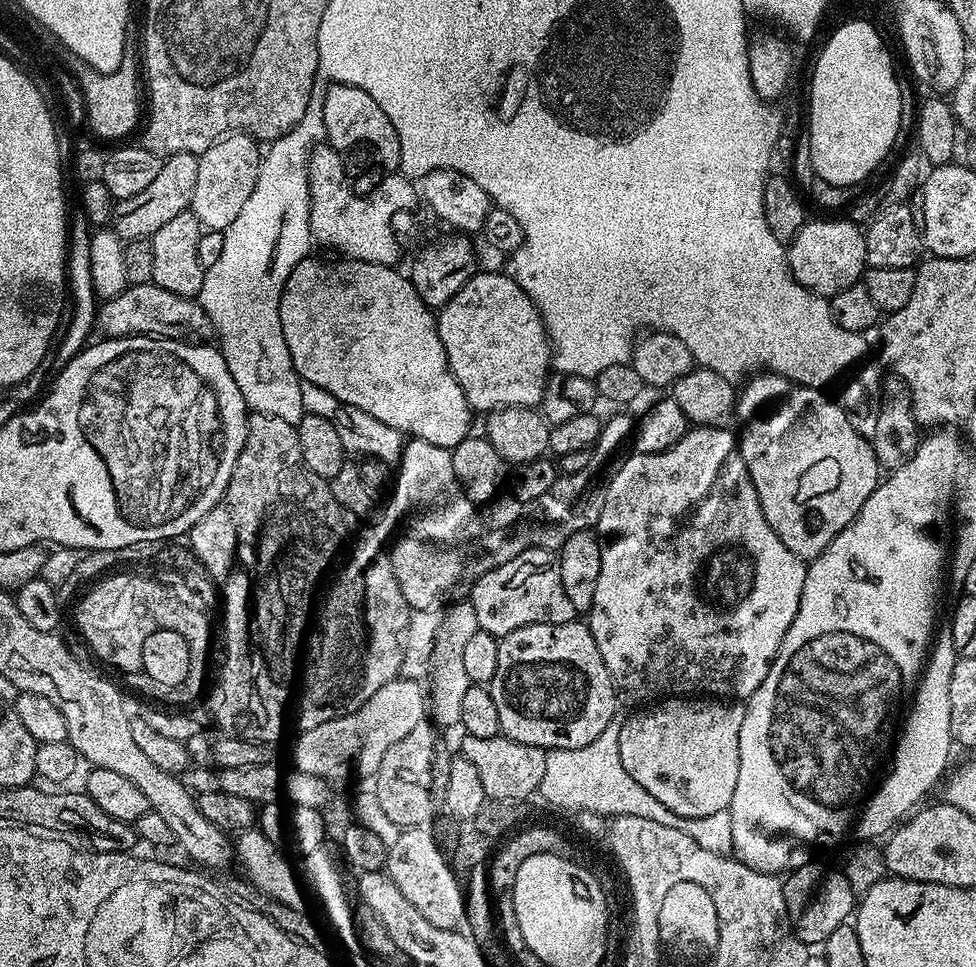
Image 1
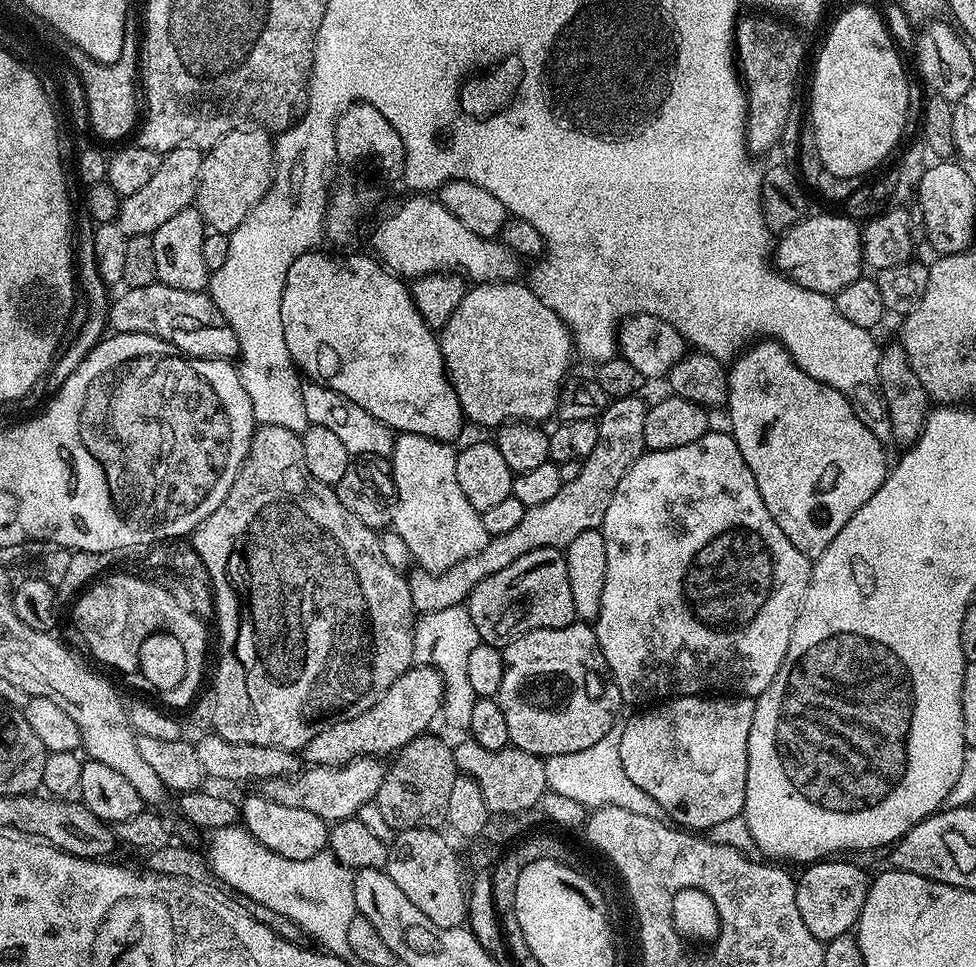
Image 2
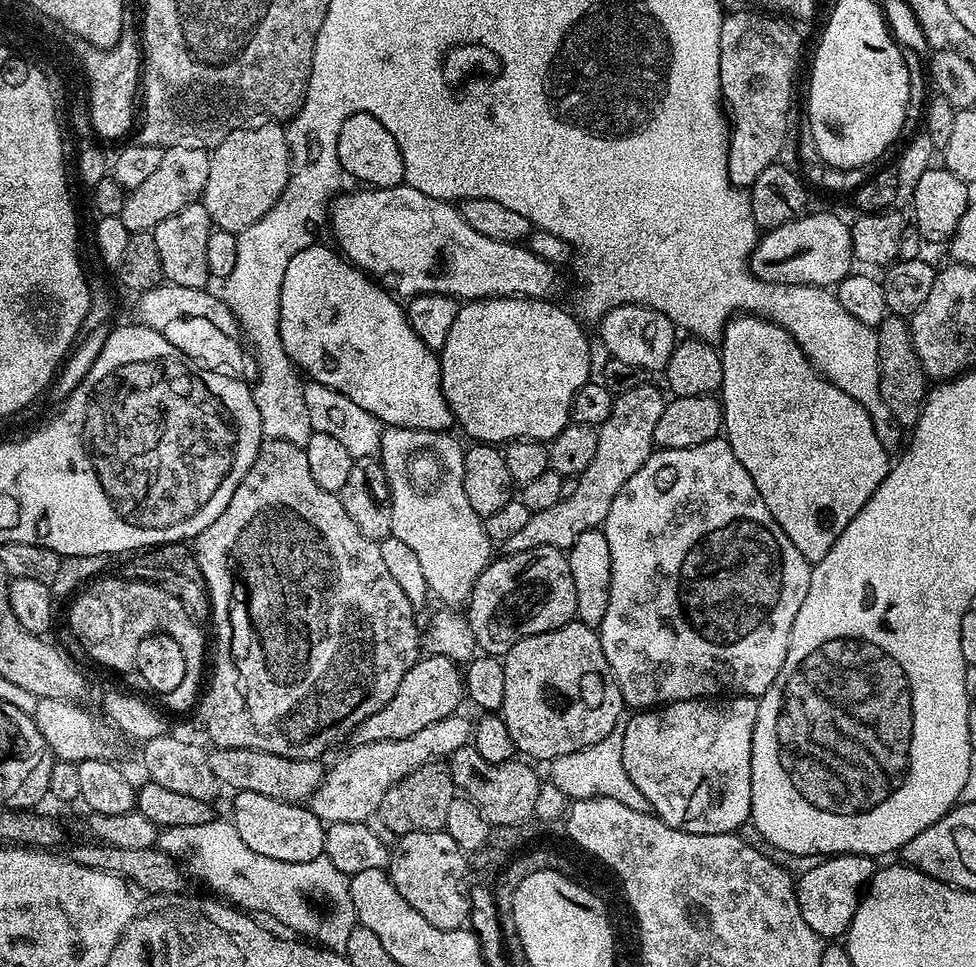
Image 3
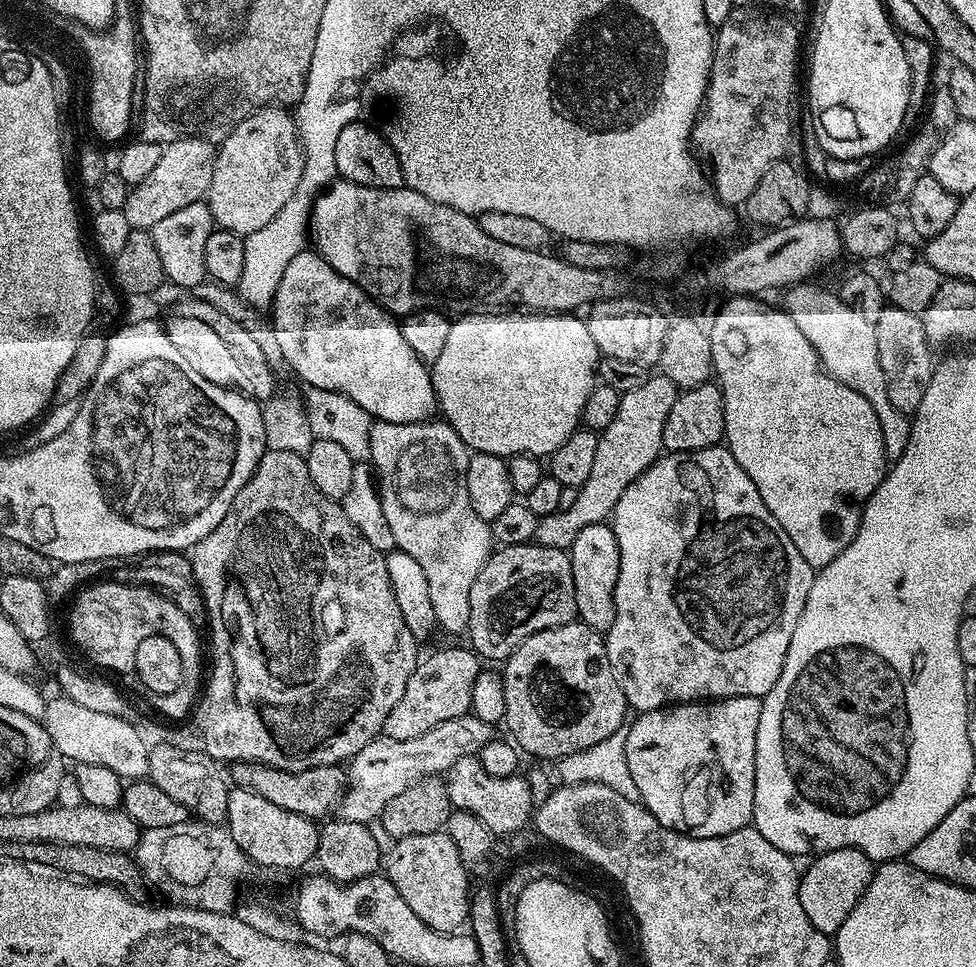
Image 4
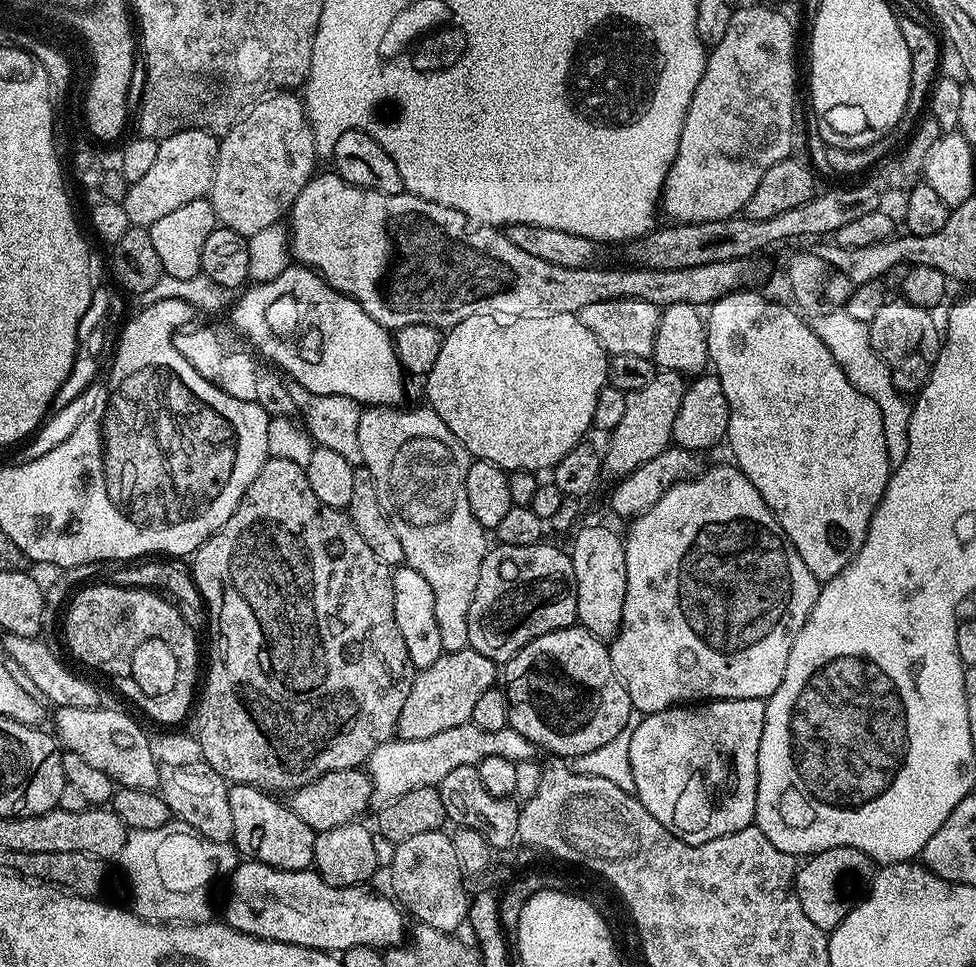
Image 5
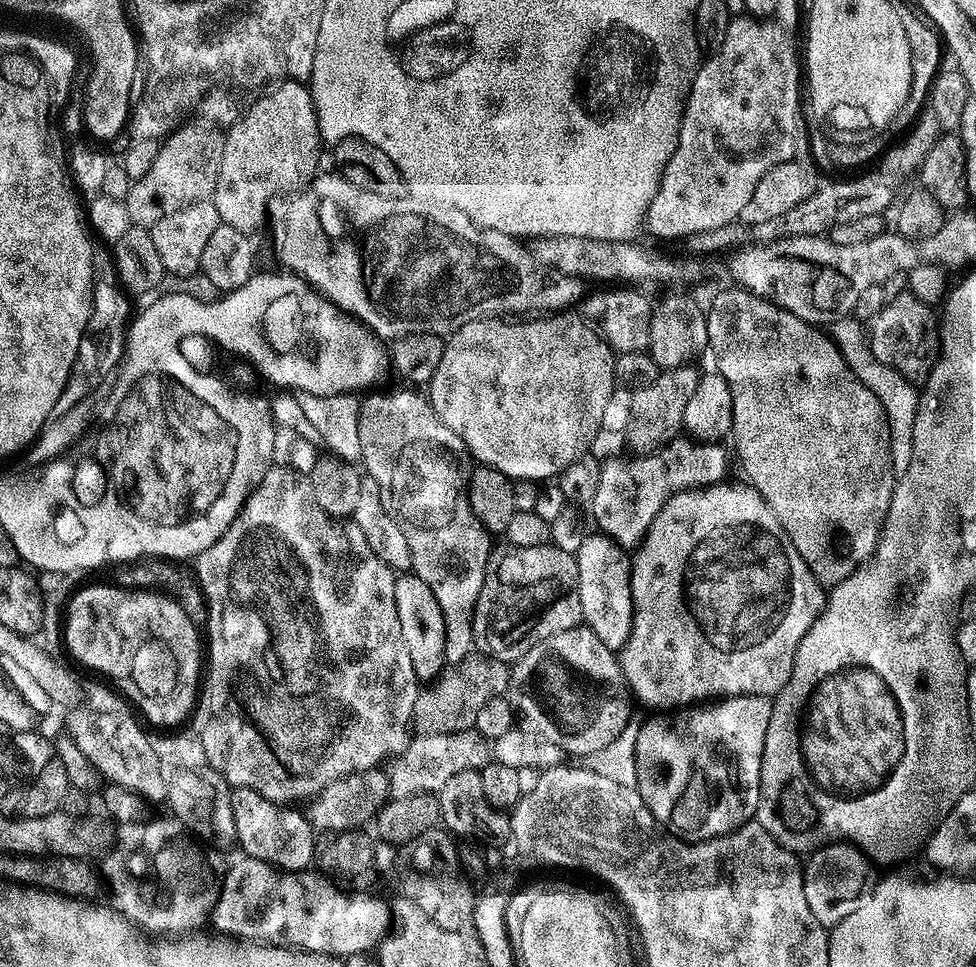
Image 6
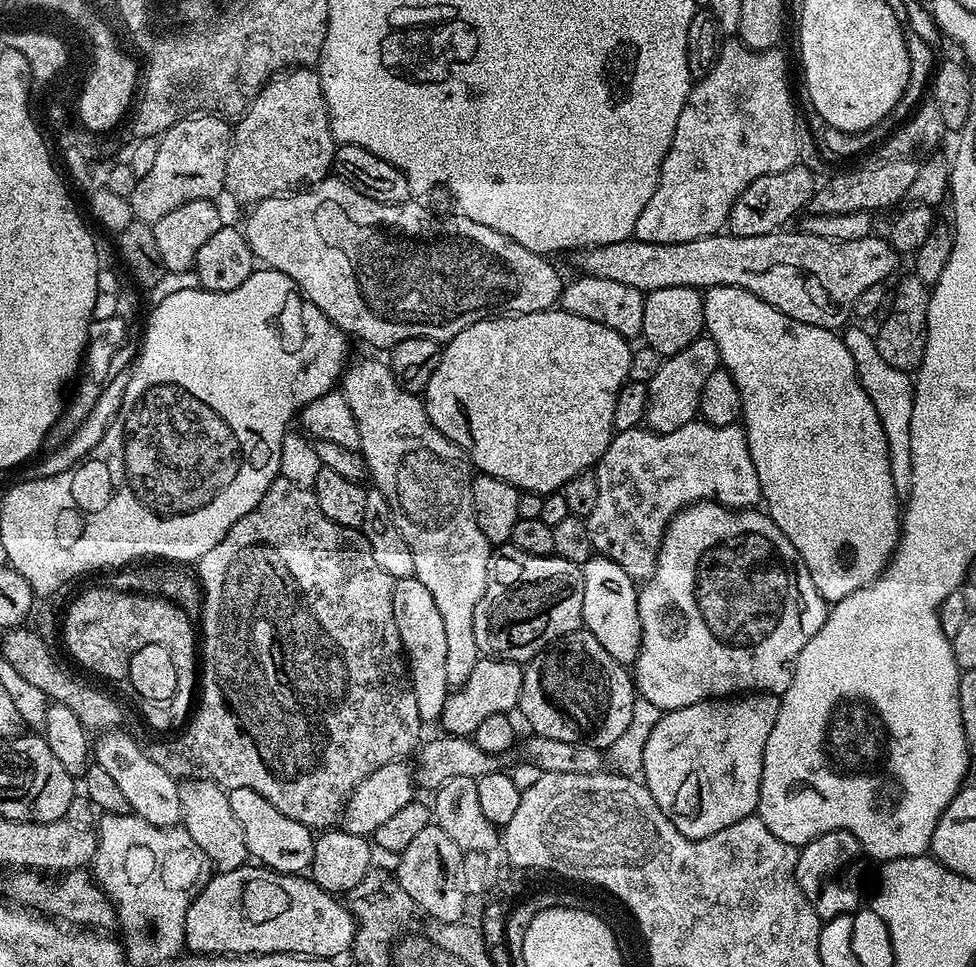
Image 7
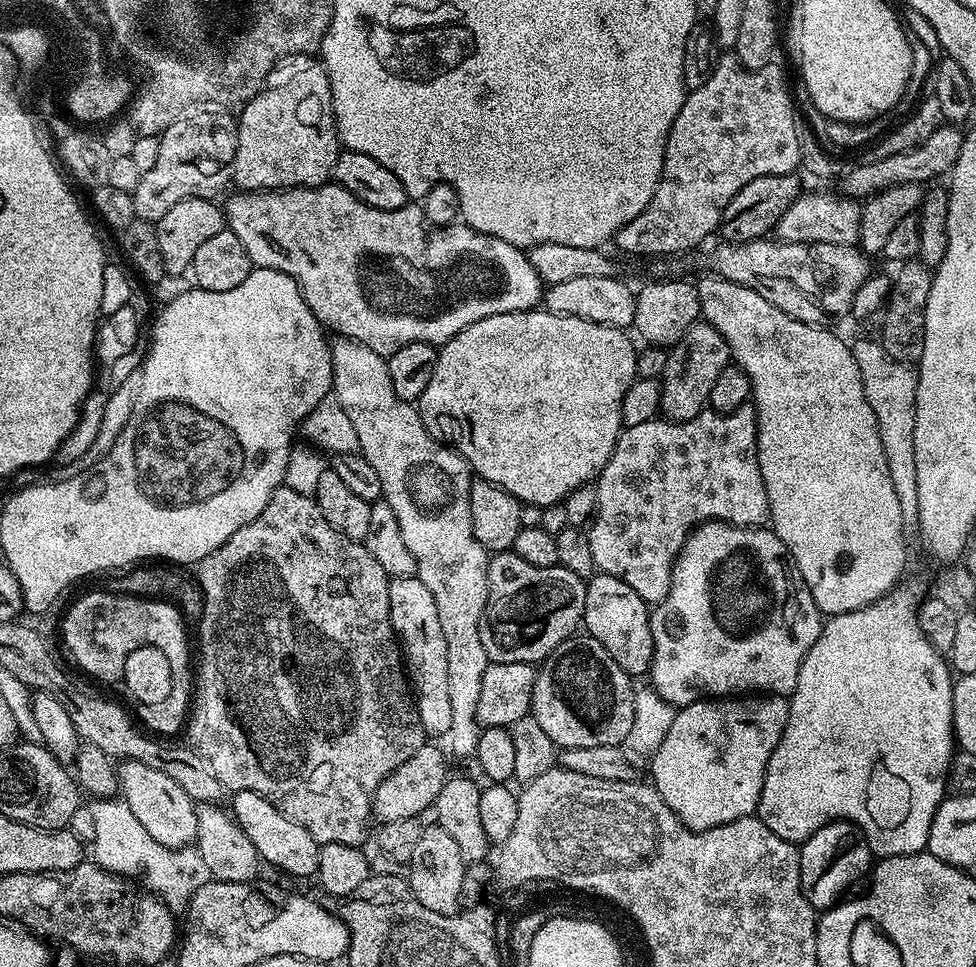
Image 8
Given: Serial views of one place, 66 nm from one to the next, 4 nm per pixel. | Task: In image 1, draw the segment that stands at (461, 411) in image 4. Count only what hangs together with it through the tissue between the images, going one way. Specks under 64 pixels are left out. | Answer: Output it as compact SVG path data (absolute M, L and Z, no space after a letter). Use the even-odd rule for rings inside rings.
M477 271L436 316L436 329L442 338L450 370L476 414L487 414L497 408L536 408L553 367L553 347L544 319L522 286L518 286L511 276L500 272Z

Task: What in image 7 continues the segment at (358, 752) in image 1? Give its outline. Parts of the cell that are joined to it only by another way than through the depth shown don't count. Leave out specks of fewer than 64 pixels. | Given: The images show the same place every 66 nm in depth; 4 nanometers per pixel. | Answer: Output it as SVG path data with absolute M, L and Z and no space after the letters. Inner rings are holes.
M482 658L474 666L470 678L455 690L449 691L448 701L438 724L449 736L471 737L478 730L478 725L490 718L490 714L508 714L519 705L522 694L524 669L515 660L498 660Z

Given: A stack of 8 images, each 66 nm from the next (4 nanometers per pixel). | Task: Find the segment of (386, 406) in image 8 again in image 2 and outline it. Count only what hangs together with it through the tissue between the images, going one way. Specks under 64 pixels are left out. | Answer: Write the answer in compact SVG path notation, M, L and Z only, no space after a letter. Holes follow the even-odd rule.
M409 432L399 433L392 445L390 463L392 481L396 487L396 507L392 509L391 527L406 542L408 555L416 560L425 572L439 574L448 572L455 564L478 554L488 545L490 537L486 534L486 526L482 526L480 513L466 502L466 494L462 494L462 486L458 486L456 473L457 449L451 443L442 440L431 440Z

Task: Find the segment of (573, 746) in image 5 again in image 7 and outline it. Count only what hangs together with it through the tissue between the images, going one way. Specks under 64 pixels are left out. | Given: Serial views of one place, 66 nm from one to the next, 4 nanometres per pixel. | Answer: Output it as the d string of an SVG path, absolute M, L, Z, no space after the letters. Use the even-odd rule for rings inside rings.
M586 630L572 632L568 636L557 640L555 644L548 645L533 660L527 661L523 665L523 669L522 694L520 695L518 708L519 711L524 711L524 716L528 719L528 724L533 728L532 732L535 735L545 736L546 738L558 738L558 742L578 742L579 744L589 744L601 750L608 750L611 749L614 742L618 742L618 738L624 733L626 726L630 726L630 718L634 714L634 702L638 699L633 677L625 665L620 664L614 658L610 658L610 654L606 654L606 650L602 650L602 642L598 642L598 638L594 638L594 634L590 634Z

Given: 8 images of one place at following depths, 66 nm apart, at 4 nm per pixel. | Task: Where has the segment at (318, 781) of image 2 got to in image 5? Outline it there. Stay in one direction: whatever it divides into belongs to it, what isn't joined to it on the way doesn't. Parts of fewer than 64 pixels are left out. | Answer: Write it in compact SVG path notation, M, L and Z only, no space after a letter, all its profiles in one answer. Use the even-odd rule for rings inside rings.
M469 722L450 730L442 730L442 734L433 734L431 738L397 739L395 742L381 744L374 750L374 754L370 754L366 771L374 781L372 800L383 806L410 794L410 790L436 788L442 778L446 778L450 770L458 770L458 766L478 765L487 756L501 756L517 762L531 760L537 752L536 745L511 726L487 732Z

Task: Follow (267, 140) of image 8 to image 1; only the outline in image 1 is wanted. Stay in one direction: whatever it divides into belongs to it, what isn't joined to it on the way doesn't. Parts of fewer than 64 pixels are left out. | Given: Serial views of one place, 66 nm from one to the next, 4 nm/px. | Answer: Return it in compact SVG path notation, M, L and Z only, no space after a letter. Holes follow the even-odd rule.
M229 134L198 156L198 179L194 185L194 198L190 211L208 230L223 230L238 218L242 206L254 194L254 182L258 182L258 170L262 148L253 137Z

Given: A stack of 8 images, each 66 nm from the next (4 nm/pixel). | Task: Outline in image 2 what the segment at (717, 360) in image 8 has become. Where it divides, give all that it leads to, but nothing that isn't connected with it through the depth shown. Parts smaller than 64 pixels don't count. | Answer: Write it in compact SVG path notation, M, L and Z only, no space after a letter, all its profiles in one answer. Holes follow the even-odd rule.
M639 395L623 396L609 403L598 417L598 442L590 455L582 461L578 478L562 484L558 494L547 499L542 505L525 507L522 522L518 522L514 530L491 537L482 551L466 558L460 564L455 564L448 572L433 574L423 570L409 571L406 579L413 609L423 614L446 610L450 606L461 606L467 601L475 584L482 582L482 578L510 566L514 558L522 558L522 554L530 554L530 550L539 548L563 550L570 542L574 542L574 538L578 538L578 534L591 528L599 529L604 522L606 506L610 506L610 498L618 482L622 482L626 470L630 470L630 466L634 466L636 459L646 451L642 429L646 426L649 405L643 404L640 399Z

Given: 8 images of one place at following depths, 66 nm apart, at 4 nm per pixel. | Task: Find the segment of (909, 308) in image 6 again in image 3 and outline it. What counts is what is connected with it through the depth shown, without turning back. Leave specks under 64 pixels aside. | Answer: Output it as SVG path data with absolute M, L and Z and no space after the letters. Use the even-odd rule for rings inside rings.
M889 315L876 329L878 338L878 366L880 367L880 389L886 406L890 406L892 417L905 430L912 429L918 422L920 410L930 391L930 381L914 350L912 329L907 319Z

